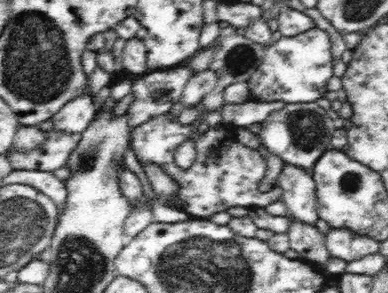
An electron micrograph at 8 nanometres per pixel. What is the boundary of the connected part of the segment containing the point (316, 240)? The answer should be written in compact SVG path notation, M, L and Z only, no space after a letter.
M291 221L291 227L287 231L290 249L299 255L299 259L315 266L317 269L325 269L331 255L325 244L325 237L314 225L308 225L301 221Z

